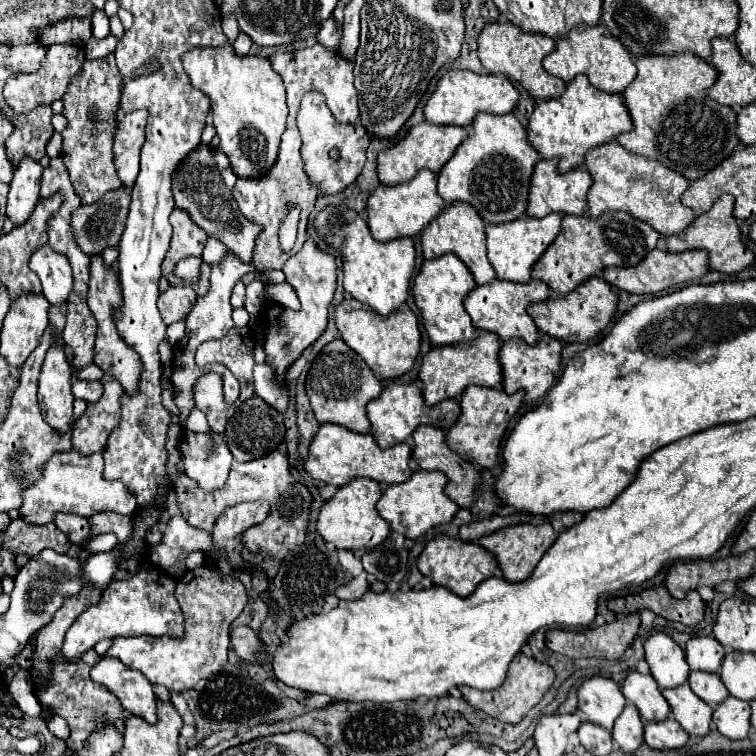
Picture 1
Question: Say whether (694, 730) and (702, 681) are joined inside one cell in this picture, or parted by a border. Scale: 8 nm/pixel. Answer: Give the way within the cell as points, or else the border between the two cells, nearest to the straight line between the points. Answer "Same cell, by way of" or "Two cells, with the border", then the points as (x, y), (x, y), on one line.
Two cells, with the border (688, 683), (688, 685), (691, 687), (691, 690), (701, 700), (704, 700), (704, 703), (707, 703), (712, 709), (714, 709)

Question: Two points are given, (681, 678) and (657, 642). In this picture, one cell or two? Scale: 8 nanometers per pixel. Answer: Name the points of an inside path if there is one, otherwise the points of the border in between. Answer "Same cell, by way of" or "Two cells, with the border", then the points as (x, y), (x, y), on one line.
Same cell, by way of (674, 663)

